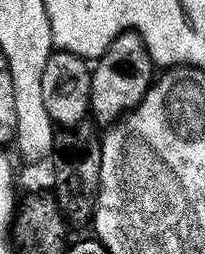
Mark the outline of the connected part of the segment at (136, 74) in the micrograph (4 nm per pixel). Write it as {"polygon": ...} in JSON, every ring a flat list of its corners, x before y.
{"polygon":[[123,31,106,45,106,53,95,60,90,85,90,115,97,124,111,125,121,115,136,108,146,97,154,82,154,64,146,49,146,41,137,31]]}

